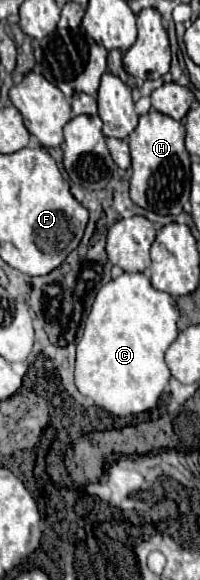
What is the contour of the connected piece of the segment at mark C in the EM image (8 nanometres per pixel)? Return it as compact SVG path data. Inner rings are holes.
M124 272L104 284L96 294L76 352L76 386L80 394L92 398L96 406L114 416L140 414L154 408L170 380L164 352L178 336L176 322L176 300L166 292L154 290L146 274Z

